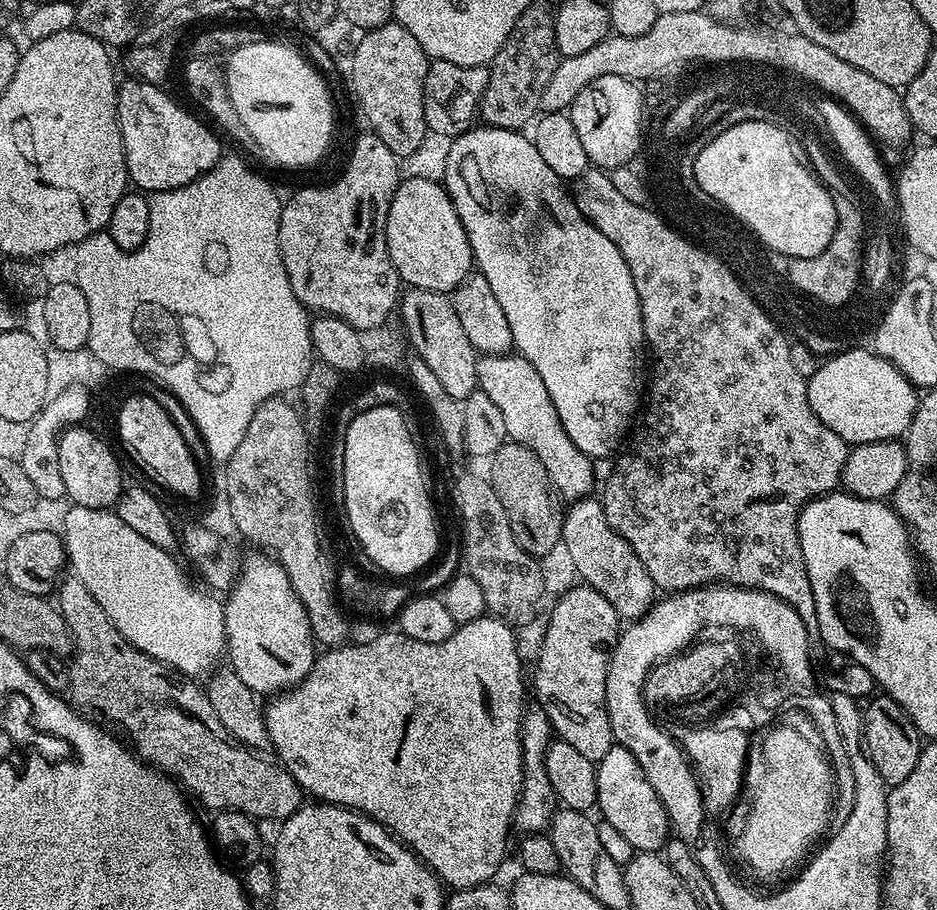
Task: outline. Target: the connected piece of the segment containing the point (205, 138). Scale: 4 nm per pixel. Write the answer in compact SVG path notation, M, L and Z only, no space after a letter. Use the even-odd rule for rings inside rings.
M128 78L125 84L123 81L116 89L116 117L124 143L128 178L144 194L186 186L198 179L203 172L209 172L222 155L220 140L215 136L217 133L199 115L191 116L182 105L175 104L164 90L159 84L148 84L135 78Z

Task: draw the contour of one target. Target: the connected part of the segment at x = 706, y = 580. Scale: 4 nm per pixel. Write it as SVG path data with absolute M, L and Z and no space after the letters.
M589 166L585 172L578 174L576 180L571 181L570 191L572 200L583 216L598 230L602 230L602 234L606 234L606 238L610 238L610 242L614 242L614 246L618 246L618 250L624 251L624 256L628 257L628 263L632 265L630 278L634 278L634 290L638 290L638 302L642 310L644 338L650 352L652 348L656 355L656 373L650 376L646 407L639 421L640 433L636 437L633 435L632 445L630 440L627 447L615 457L616 465L604 484L602 503L606 522L610 522L610 526L614 526L614 530L618 530L618 534L630 542L634 554L642 558L642 566L646 566L657 589L671 594L722 583L754 588L757 592L769 592L798 610L798 618L802 618L802 626L809 637L819 637L818 610L814 606L814 590L810 586L806 562L802 558L798 518L809 500L833 491L840 484L840 475L846 466L850 445L838 438L838 434L834 434L834 430L830 430L830 426L826 426L818 414L814 414L808 397L807 379L794 370L790 359L791 343L785 329L761 308L752 293L744 287L743 280L733 269L731 272L727 268L723 259L712 259L703 252L696 251L696 248L689 247L684 240L677 239L672 232L665 230L664 225L655 217L632 207L630 198L625 198L619 190L614 190L611 175L603 168Z

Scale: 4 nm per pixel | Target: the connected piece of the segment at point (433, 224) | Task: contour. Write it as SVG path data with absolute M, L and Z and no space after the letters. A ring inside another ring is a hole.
M428 176L401 179L400 185L396 187L386 218L386 246L390 250L390 262L394 262L394 270L408 288L451 294L474 268L472 247L466 230L458 218L458 210L452 205L443 183L439 179L431 180Z

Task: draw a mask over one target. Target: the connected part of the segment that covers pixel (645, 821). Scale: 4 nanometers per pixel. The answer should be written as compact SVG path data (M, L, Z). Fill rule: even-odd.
M614 746L596 764L596 781L598 782L598 798L596 808L599 815L610 826L614 826L630 842L636 852L659 853L670 839L668 815L650 782L646 782L646 774L642 774L642 766L630 754L630 750Z

